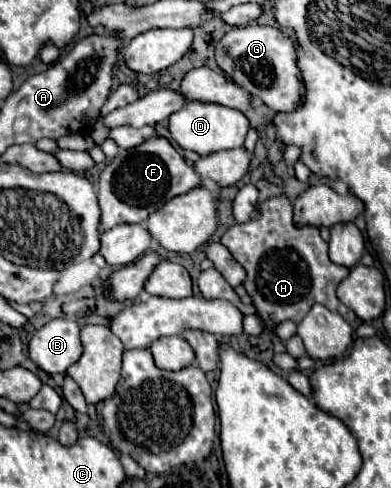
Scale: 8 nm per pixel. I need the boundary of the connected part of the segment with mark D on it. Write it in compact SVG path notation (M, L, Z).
M187 101L179 111L175 111L169 117L169 131L173 141L177 141L181 149L189 149L199 155L209 155L215 151L241 147L245 141L247 129L249 129L249 119L245 117L245 113L237 109L229 109L225 105L217 105L217 103Z

